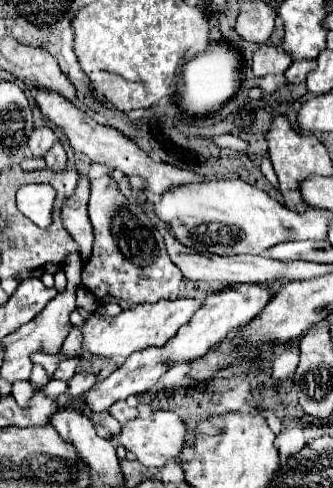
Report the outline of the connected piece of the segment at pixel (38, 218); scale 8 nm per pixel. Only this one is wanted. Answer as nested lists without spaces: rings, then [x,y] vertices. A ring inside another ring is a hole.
[[[29,184],[19,188],[16,194],[19,211],[37,227],[47,227],[51,223],[55,190],[49,184]]]

